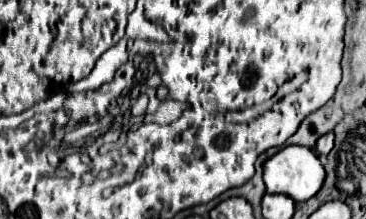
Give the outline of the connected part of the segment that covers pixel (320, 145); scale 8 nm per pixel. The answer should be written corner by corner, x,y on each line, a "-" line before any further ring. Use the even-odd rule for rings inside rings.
327,133
327,135
323,135
321,139
317,139
315,151
317,151
321,157
325,157
331,149
333,149
333,133

